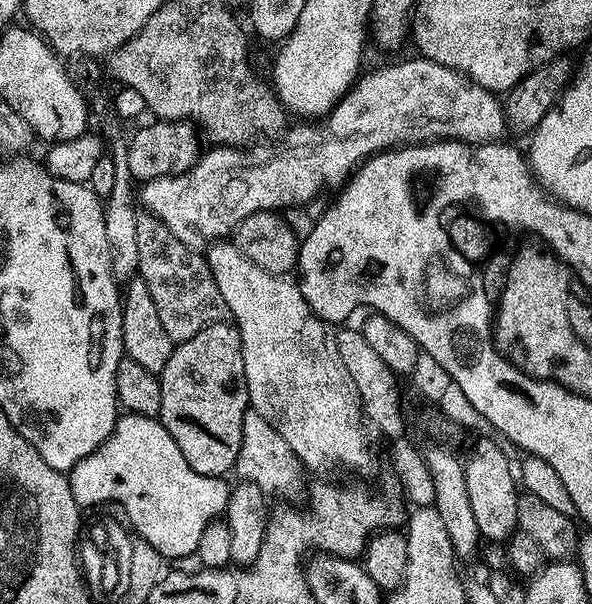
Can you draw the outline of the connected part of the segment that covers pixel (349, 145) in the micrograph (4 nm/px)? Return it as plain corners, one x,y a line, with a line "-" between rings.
413,54
413,57
411,57
410,60
401,60
398,64
389,64
386,68
379,68
375,72
367,72
368,71
363,75
360,75
357,80
354,81
349,91
338,100
332,112
324,117
323,122
325,122
325,124
319,124
323,122
301,122
301,125
298,127
288,127
284,131
282,140
280,141
280,144
282,143
280,147
275,146
279,144
268,144
265,142
250,145
248,148
242,148
239,146
212,147
211,151
209,151
209,149
204,151
201,156
198,157
196,163
186,171
183,171
178,175
165,175
163,178
144,181
139,190
140,205
142,202
146,207
144,209
150,215
155,215
160,218
164,225
167,226
167,228
171,230
171,232
185,245
189,247
201,246
201,243
203,243
202,245
210,244
214,240
230,237
233,232
236,231
238,225
243,222
243,219
250,217
251,214
263,211
281,210
281,207
283,206
305,204
308,200
316,198
317,191
319,191
324,184
334,184
334,186
344,184
345,181
349,179
353,169
356,168
362,160
368,160
370,156
379,152
384,152
394,146
408,146
410,144
432,142
435,140
462,140
465,144
487,144
500,141
502,137
504,137
501,135
504,134
505,128
507,129
507,121
505,118
505,110
502,101
499,99
498,93
488,92
483,86
479,86
473,80
468,80
462,72
451,70
447,66
443,66
434,60
429,60
426,56
420,54

